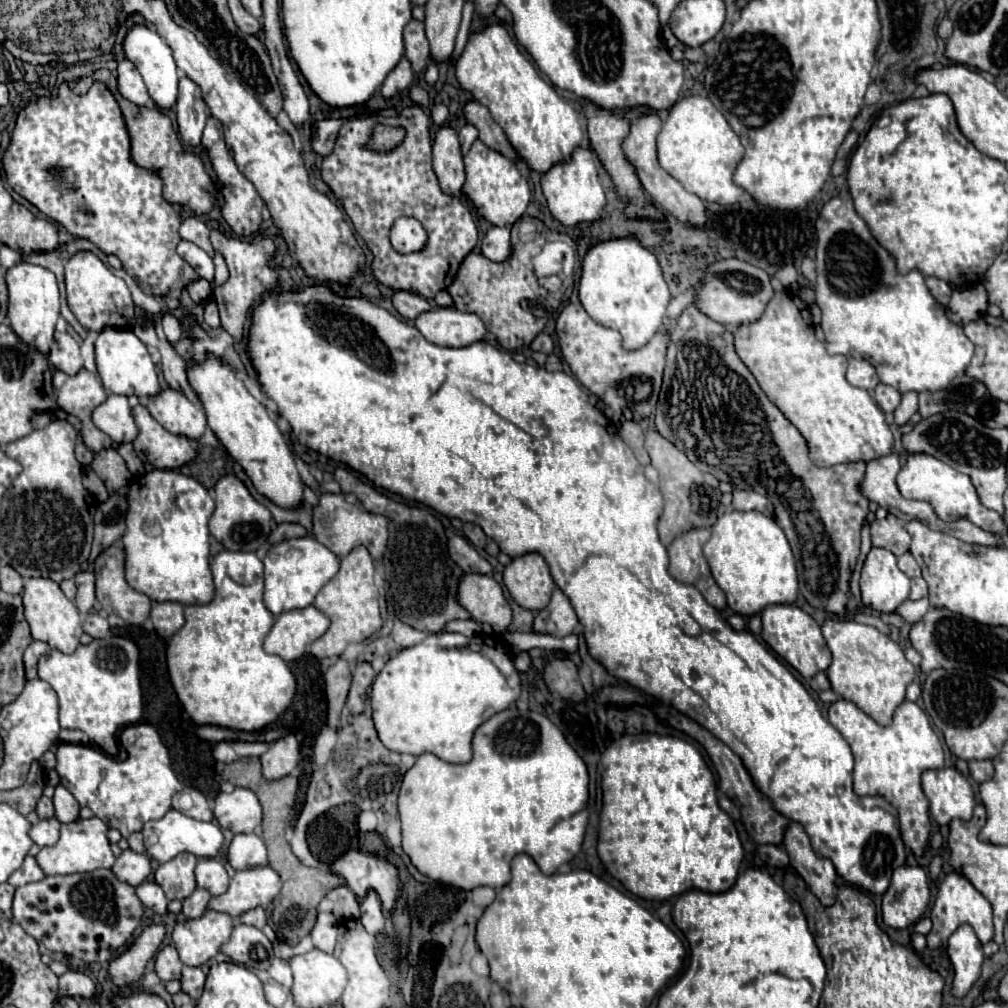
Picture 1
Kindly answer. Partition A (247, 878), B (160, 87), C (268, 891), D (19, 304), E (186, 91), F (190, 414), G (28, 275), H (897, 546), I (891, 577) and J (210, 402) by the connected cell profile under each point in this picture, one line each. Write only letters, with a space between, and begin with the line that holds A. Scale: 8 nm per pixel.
A C
B
D G
E
F
H
I
J

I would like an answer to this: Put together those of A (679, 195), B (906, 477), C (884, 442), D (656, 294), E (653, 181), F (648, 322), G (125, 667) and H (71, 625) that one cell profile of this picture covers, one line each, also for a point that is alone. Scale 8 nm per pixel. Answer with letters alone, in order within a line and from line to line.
A E
B
C
D F
G
H

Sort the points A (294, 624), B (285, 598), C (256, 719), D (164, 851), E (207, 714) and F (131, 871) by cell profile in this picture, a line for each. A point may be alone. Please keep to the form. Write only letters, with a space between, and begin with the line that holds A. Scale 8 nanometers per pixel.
A
B
C E
D
F

